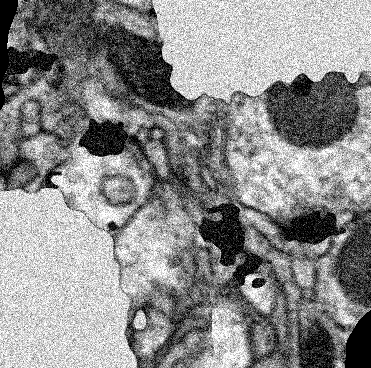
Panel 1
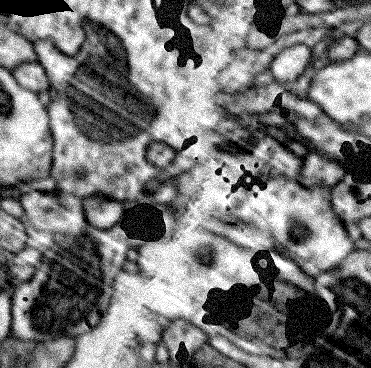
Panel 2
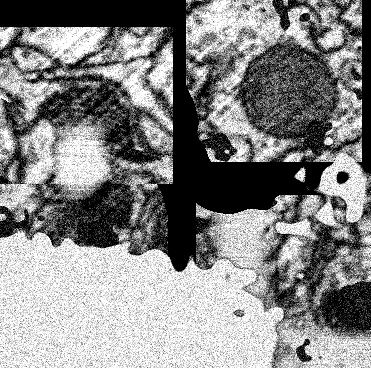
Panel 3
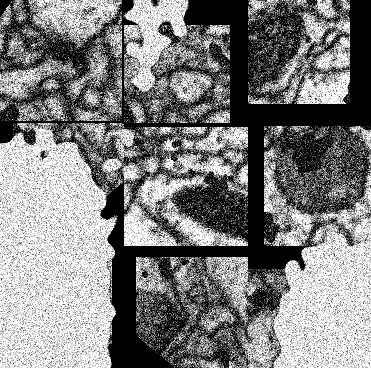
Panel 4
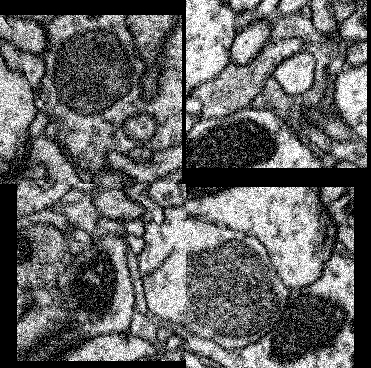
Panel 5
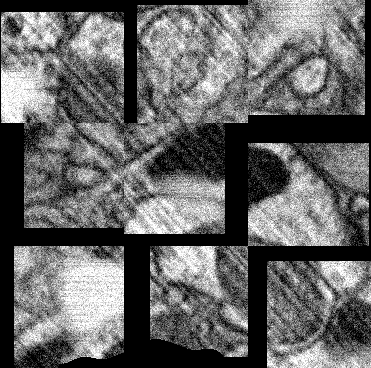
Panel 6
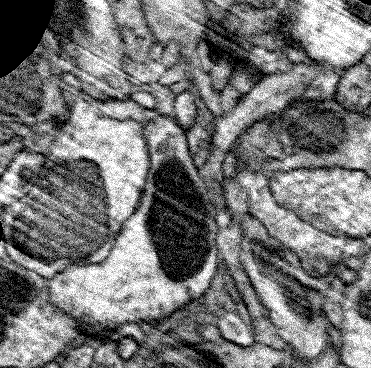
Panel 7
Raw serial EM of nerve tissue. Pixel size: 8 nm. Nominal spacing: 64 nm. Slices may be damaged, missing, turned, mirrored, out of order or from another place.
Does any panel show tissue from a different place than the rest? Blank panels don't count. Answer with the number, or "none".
none

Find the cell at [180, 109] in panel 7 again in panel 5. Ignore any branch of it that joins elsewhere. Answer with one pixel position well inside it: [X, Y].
[111, 203]

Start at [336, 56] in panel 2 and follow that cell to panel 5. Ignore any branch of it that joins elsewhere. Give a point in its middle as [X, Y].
[357, 55]

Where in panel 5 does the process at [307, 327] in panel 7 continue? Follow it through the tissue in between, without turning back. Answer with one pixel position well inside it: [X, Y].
[251, 41]

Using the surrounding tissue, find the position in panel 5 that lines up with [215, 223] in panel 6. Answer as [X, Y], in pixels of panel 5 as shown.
[208, 243]

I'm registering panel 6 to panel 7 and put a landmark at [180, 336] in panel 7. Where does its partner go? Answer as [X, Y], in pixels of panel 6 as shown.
[338, 156]

